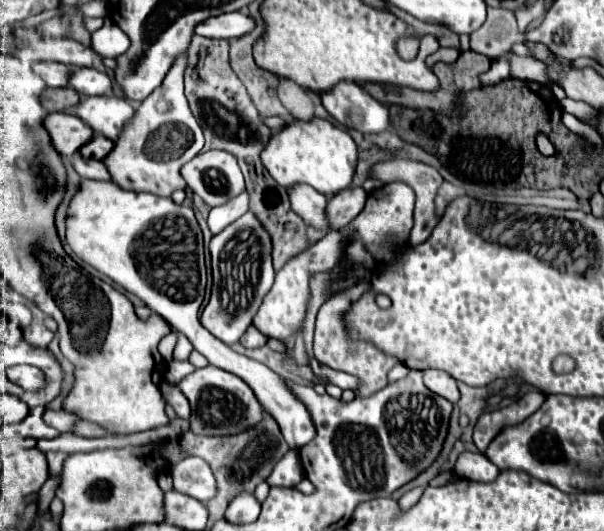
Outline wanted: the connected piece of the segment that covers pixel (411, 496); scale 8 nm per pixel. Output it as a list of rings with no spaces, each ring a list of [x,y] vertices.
[[[415,487],[415,489],[407,491],[407,493],[405,493],[405,495],[399,499],[399,505],[401,505],[403,509],[409,509],[411,505],[415,505],[415,503],[419,501],[419,497],[421,497],[423,489],[425,489],[425,487]]]

